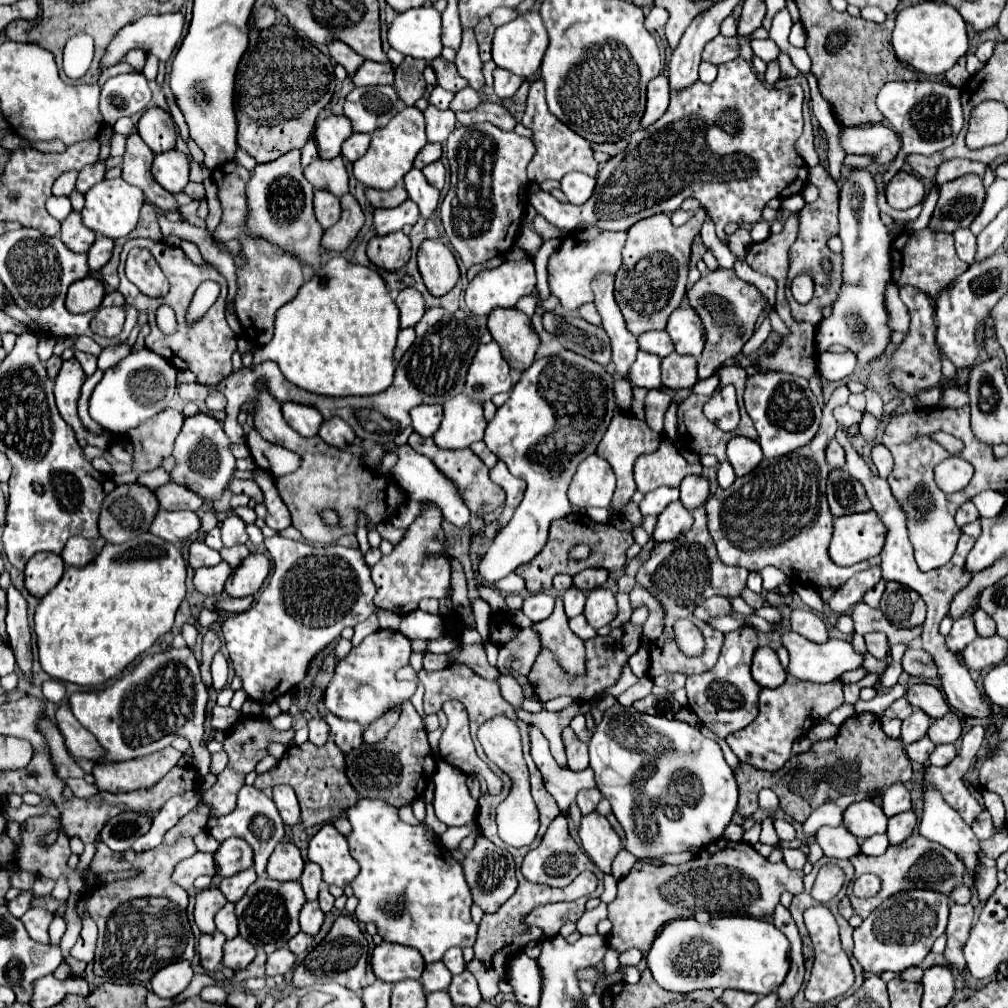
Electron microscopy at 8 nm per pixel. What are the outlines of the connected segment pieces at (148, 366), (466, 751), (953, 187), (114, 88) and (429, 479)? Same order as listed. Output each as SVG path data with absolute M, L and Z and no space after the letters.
M140 349L124 357L116 367L104 373L104 379L96 385L90 397L90 417L104 429L122 437L124 431L144 423L158 411L166 409L172 395L176 393L178 369L164 357L150 349Z
M446 701L442 705L442 711L448 717L448 727L442 733L440 739L440 755L450 765L462 769L464 773L476 773L482 775L488 793L498 795L502 789L502 781L492 771L488 771L488 765L482 759L476 759L476 749L468 733L468 715L460 701Z
M962 175L940 187L940 199L930 221L932 231L954 233L960 227L970 227L984 205L986 189L982 177Z
M140 71L110 77L102 85L100 113L108 125L114 125L120 117L130 117L144 111L152 101L152 91L146 77Z
M402 445L402 447L394 447L392 449L394 453L400 455L398 463L394 465L392 469L392 477L396 483L400 483L400 487L404 487L408 491L408 497L414 499L414 501L434 501L440 509L442 509L442 515L454 523L456 527L464 529L468 525L468 517L470 517L470 511L468 507L464 505L464 499L462 499L462 493L460 489L456 487L456 483L452 483L434 463L432 459L424 457L422 453L414 451L410 445Z

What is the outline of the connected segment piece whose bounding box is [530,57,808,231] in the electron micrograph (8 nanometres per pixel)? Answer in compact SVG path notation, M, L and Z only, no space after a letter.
M738 57L734 61L728 61L724 65L718 67L718 77L712 81L712 83L702 83L702 81L696 81L692 85L688 85L686 89L682 91L670 91L670 105L666 109L666 113L650 127L646 129L638 129L636 133L632 133L628 137L628 147L624 151L620 151L618 155L614 155L600 171L598 171L598 187L594 189L592 197L580 205L580 207L574 207L572 203L560 203L556 201L550 193L544 193L544 191L538 191L530 197L530 203L532 207L546 219L550 221L554 227L558 229L564 229L564 231L574 231L576 225L580 223L588 223L588 225L594 225L594 227L602 227L606 231L628 231L634 223L638 223L640 219L644 217L652 217L652 215L658 215L658 213L674 213L684 199L688 197L694 197L702 203L702 207L708 209L710 217L714 219L716 223L716 229L724 229L728 223L738 223L738 225L754 225L762 219L762 209L766 207L766 203L772 199L772 197L788 197L788 195L796 195L796 193L802 193L804 189L804 183L806 183L806 177L808 177L808 167L804 163L804 159L794 151L794 141L802 135L802 104L804 94L800 85L790 85L790 87L784 87L784 89L778 89L778 91L772 91L768 89L758 77L756 73L752 71L752 65Z

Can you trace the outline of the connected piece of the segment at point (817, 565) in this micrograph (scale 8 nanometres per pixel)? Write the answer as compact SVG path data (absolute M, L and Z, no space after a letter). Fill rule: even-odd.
M838 387L832 393L812 443L780 459L762 459L752 473L736 479L730 489L718 489L706 501L708 529L722 563L744 567L748 571L760 571L766 565L772 565L778 567L792 583L804 583L810 587L816 587L818 583L840 587L854 573L881 564L881 558L874 557L860 565L838 567L828 555L832 513L826 501L826 479L830 469L826 465L824 451L830 439L834 439L838 427L832 417L832 409L847 404L849 397L848 387Z

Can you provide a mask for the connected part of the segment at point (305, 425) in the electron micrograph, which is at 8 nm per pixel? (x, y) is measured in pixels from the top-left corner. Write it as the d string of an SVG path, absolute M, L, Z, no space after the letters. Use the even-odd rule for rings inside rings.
M288 401L288 403L282 405L282 413L284 413L286 423L296 433L300 433L302 437L314 437L314 435L318 435L318 429L320 429L320 425L324 421L324 417L320 415L320 411L316 411L314 407L292 403L292 401Z

